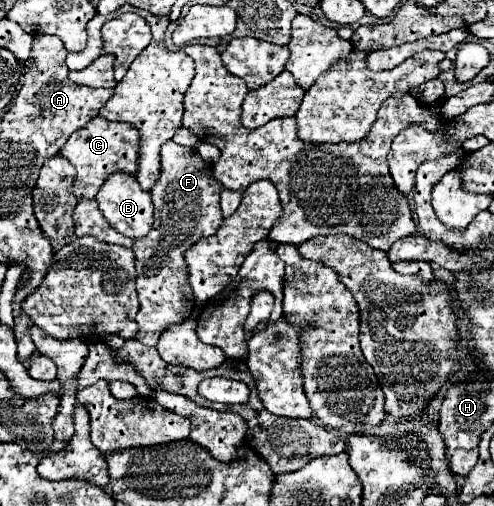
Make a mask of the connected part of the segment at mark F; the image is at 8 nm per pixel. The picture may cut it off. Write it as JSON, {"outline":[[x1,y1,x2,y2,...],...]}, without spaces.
{"outline":[[172,140,162,146,160,156,162,174,150,192,154,202,154,224,142,240,134,242,138,272,136,290,140,298,140,310,136,318,140,328,136,338,146,346,156,346,168,324,182,322,190,316,194,308,194,294,190,292,186,280,184,252,202,236,214,234,224,220,218,202,222,186,214,184,210,176,212,166,206,164,194,148,184,148]]}

